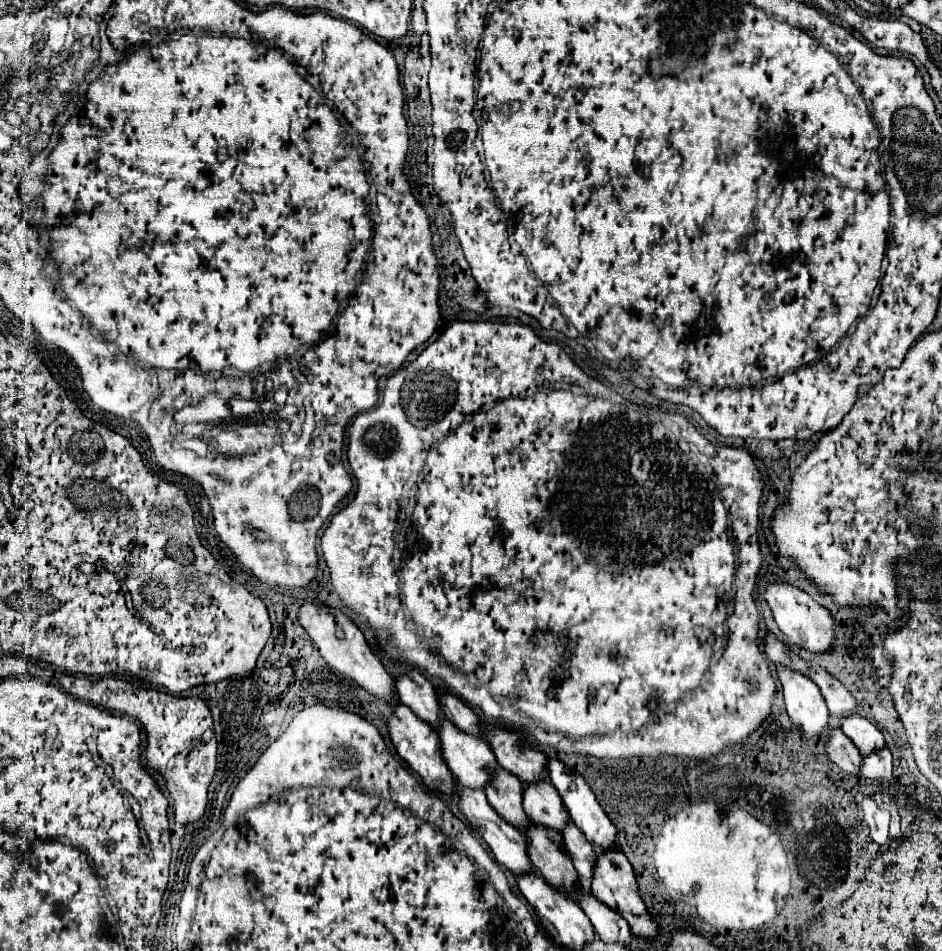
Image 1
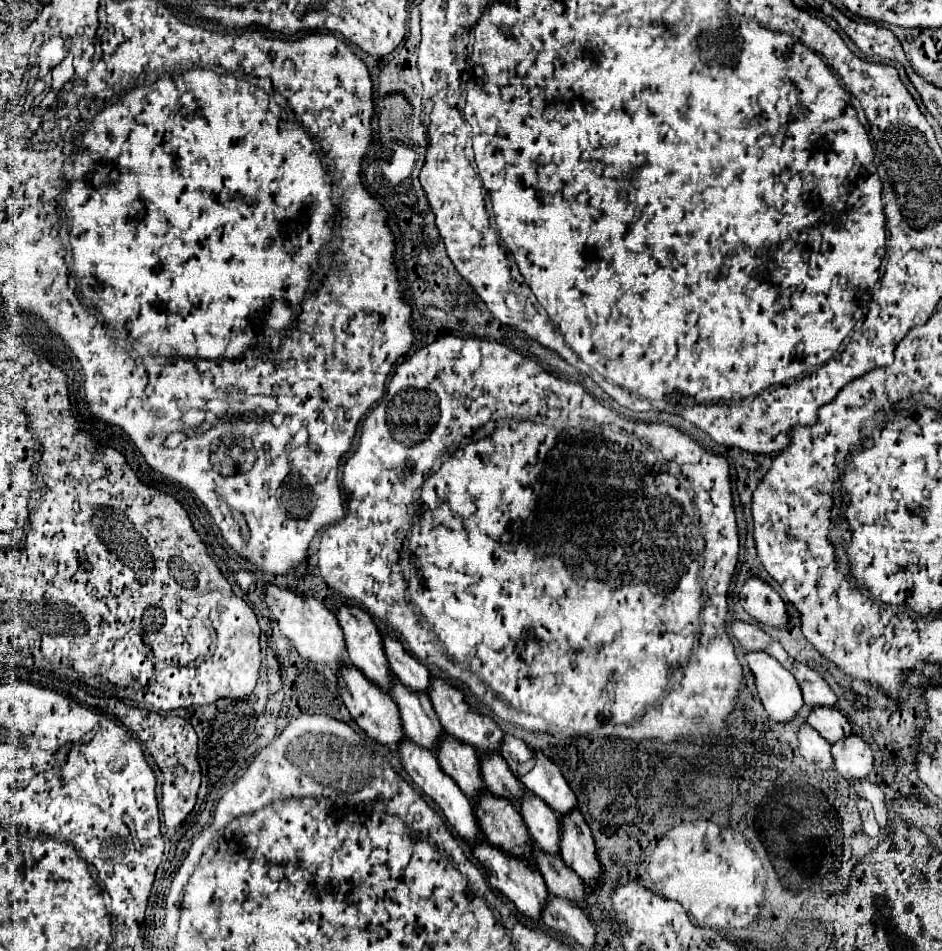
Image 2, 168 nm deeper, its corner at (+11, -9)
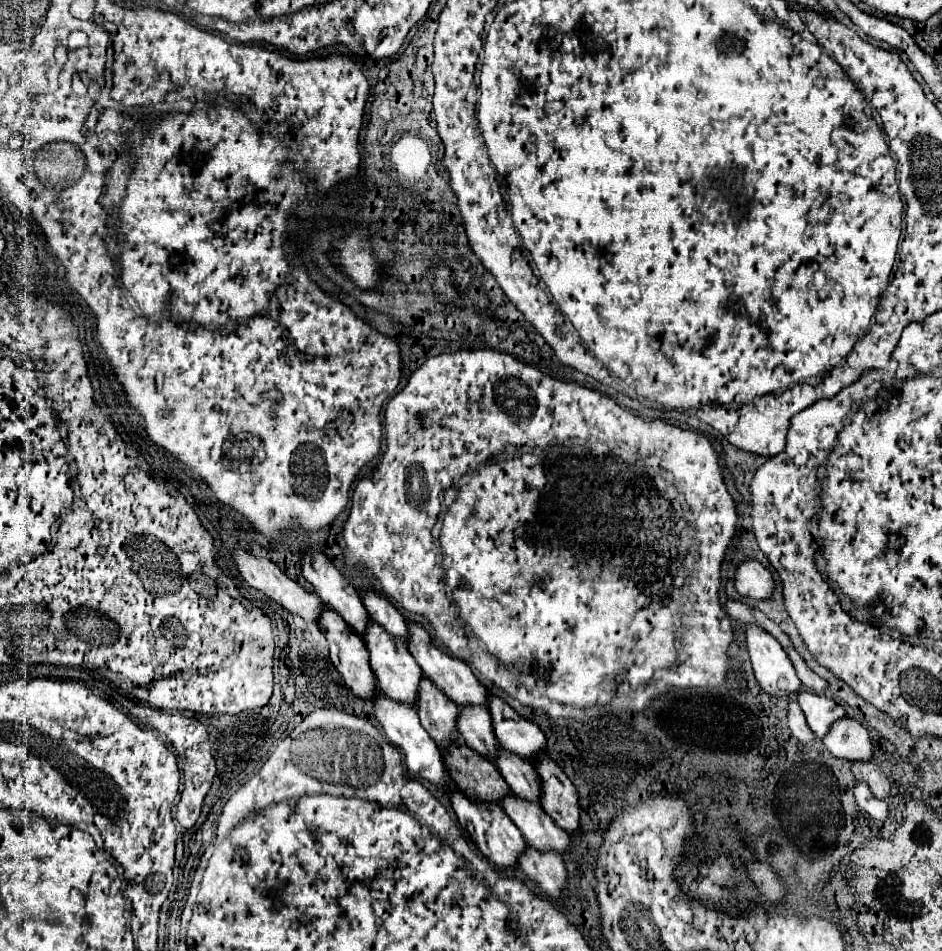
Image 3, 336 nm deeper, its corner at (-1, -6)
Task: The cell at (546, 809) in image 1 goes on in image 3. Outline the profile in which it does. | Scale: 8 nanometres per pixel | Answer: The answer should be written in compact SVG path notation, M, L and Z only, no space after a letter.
M460 709L460 735L470 749L496 763L500 743L496 741L488 709Z

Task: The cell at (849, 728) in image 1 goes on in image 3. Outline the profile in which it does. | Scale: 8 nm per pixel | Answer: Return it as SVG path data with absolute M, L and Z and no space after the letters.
M804 691L804 693L800 693L798 703L800 703L800 707L806 715L806 721L808 721L810 729L820 739L830 731L834 721L846 717L846 709L826 695Z

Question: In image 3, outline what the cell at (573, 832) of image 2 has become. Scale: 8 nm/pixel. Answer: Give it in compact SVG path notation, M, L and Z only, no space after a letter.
M546 755L536 761L536 771L540 771L540 779L544 785L542 809L566 833L570 833L570 835L580 833L582 831L580 801L578 801L578 793L576 793L574 783Z

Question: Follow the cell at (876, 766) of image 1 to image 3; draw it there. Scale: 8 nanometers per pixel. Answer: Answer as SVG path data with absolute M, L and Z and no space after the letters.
M850 717L836 721L836 725L832 725L832 733L828 733L822 741L834 757L846 761L868 763L874 755L870 733L866 731L866 727Z

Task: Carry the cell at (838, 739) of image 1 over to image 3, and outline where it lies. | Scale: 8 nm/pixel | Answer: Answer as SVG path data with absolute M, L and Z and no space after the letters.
M790 703L790 707L788 707L788 725L792 729L792 735L800 743L804 743L804 745L814 745L816 743L816 735L808 727L806 717L804 717L802 709L798 707L798 703Z

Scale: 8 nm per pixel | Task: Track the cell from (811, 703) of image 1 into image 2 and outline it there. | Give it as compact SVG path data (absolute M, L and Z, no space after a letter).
M748 652L746 660L766 712L776 722L792 720L804 706L796 678L766 652Z

